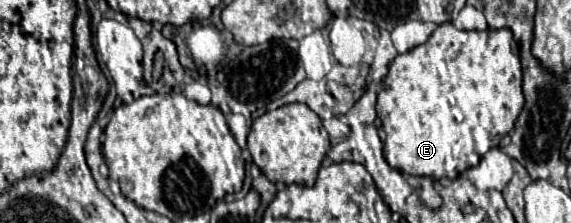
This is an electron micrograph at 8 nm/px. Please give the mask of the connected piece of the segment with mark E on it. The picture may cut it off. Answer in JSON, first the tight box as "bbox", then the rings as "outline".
{"bbox":[377,22,523,180],"outline":[[[451,22],[439,24],[425,44],[399,54],[391,62],[389,74],[383,78],[377,96],[377,116],[387,134],[383,156],[391,168],[405,174],[429,176],[433,180],[455,180],[467,168],[479,164],[485,152],[499,146],[501,138],[511,132],[523,104],[519,46],[507,28],[467,32],[455,28]]]}

